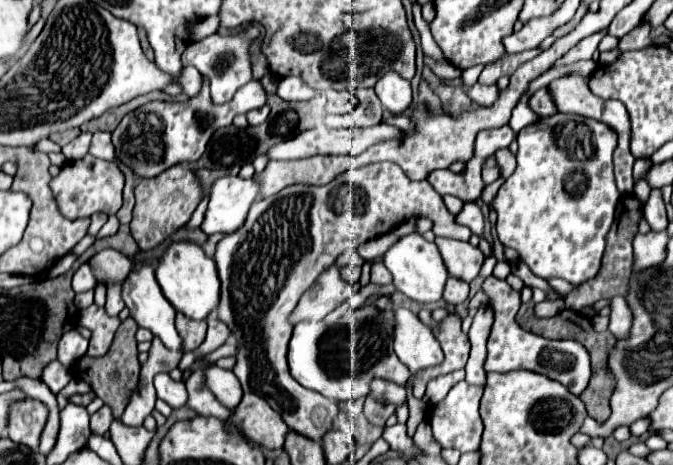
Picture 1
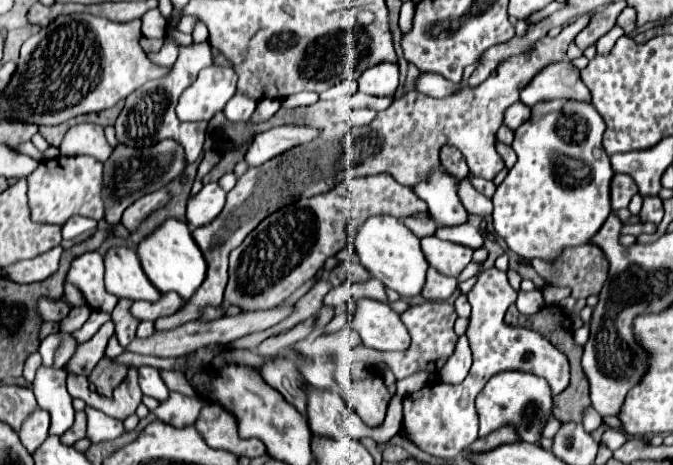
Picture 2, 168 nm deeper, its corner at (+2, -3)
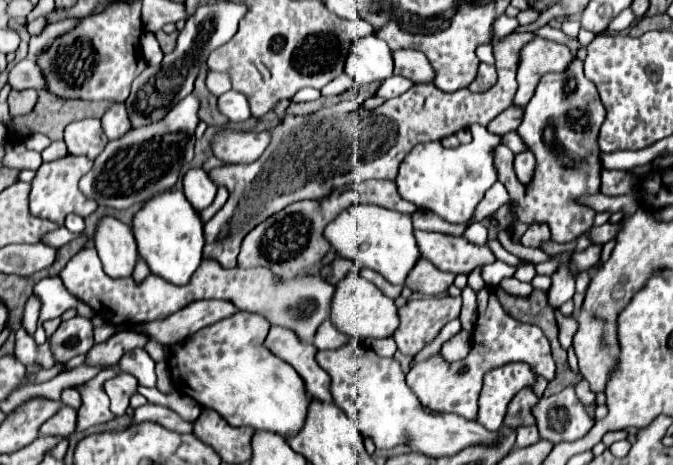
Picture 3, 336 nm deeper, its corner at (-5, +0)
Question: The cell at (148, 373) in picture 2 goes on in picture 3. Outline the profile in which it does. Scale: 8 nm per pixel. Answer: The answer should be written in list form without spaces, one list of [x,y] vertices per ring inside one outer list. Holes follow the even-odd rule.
[[[134,348],[130,352],[126,352],[120,360],[118,360],[118,368],[122,372],[128,372],[132,376],[136,376],[138,384],[154,388],[156,386],[156,374],[154,374],[154,360],[150,358],[150,354],[144,348]]]

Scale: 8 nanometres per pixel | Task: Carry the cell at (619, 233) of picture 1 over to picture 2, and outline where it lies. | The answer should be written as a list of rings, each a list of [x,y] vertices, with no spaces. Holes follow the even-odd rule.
[[[597,245],[567,251],[567,259],[559,259],[559,263],[539,263],[539,259],[533,259],[531,265],[545,283],[569,287],[573,299],[599,295],[609,273],[609,261]]]

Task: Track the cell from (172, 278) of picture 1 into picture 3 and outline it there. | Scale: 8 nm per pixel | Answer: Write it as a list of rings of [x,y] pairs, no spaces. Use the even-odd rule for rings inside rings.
[[[166,190],[146,200],[132,218],[132,232],[136,236],[138,254],[146,260],[150,272],[172,284],[186,284],[202,260],[202,220],[180,190]]]

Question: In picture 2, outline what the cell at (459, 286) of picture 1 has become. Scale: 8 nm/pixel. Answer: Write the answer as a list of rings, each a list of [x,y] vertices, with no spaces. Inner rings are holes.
[[[433,267],[427,273],[427,283],[423,287],[423,297],[429,301],[447,301],[457,291],[457,279],[441,275]]]

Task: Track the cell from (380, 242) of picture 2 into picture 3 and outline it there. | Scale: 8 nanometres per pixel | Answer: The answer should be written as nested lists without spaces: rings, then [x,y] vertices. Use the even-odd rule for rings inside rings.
[[[354,204],[342,214],[338,214],[326,228],[324,238],[336,256],[346,256],[362,268],[372,268],[380,272],[390,284],[404,284],[406,272],[420,252],[412,234],[412,220],[408,214],[400,214],[374,204]]]

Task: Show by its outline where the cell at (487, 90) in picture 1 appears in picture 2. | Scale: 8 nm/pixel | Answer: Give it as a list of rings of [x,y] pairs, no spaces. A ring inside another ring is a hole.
[[[423,73],[417,81],[417,91],[429,97],[451,97],[461,89],[463,89],[461,83],[447,81],[443,75],[435,75],[435,73]]]

